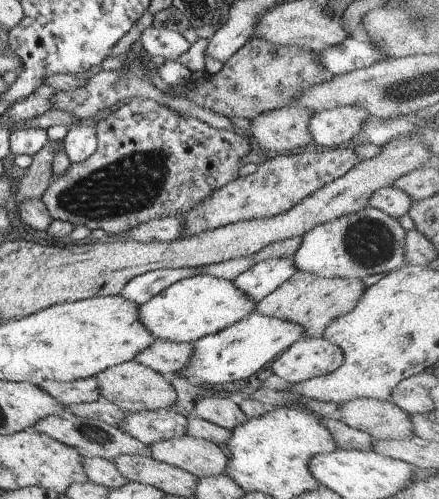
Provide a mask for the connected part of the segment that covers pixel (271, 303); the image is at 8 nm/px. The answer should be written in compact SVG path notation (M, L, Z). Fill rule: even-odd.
M297 271L277 290L260 300L256 312L266 317L279 317L300 324L304 328L304 338L321 337L329 323L349 314L357 306L366 290L363 279L325 278L313 273Z

